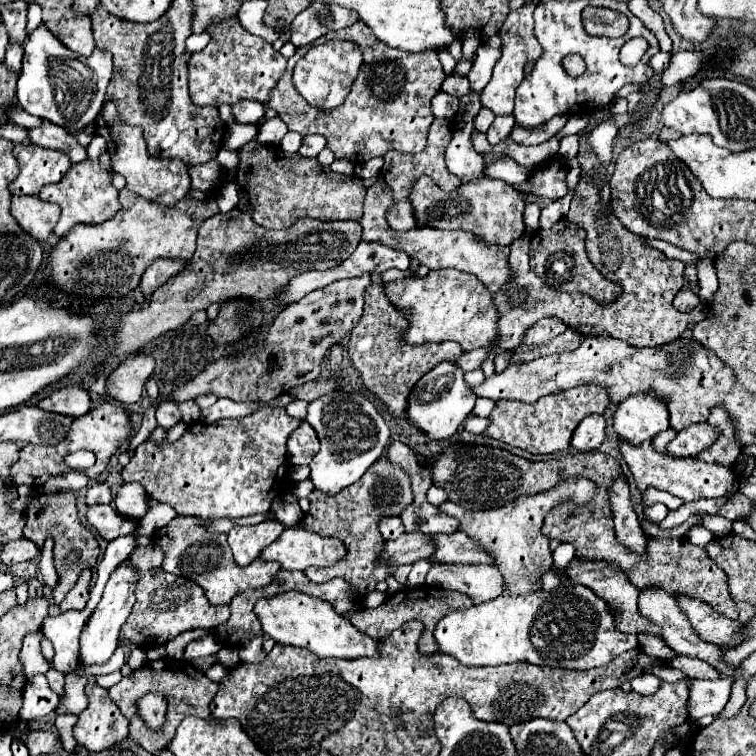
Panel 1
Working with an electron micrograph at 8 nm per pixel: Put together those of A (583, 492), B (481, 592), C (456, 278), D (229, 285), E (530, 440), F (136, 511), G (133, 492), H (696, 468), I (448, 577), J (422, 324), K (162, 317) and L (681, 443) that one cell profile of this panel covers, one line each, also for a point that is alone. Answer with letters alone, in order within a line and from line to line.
A
B I
C J
D K
E
F G
H
L

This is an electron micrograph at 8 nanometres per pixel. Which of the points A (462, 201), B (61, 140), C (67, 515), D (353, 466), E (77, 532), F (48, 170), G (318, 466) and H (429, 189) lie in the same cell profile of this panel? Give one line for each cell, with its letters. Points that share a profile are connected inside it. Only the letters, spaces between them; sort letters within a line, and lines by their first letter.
A H
B
C E
D G
F

